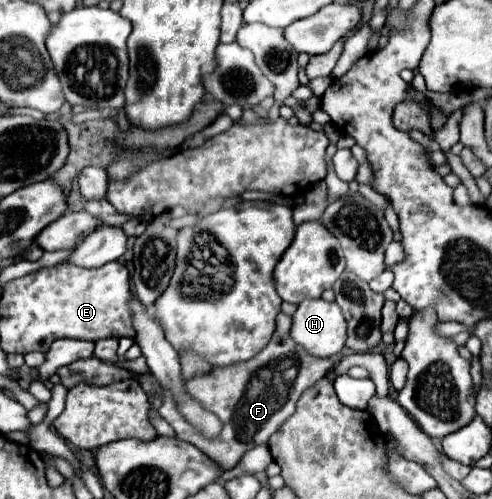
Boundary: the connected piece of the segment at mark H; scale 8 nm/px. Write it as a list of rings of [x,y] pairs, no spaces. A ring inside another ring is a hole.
[[[304,300],[292,316],[290,338],[316,358],[340,354],[346,342],[346,320],[336,302]]]

